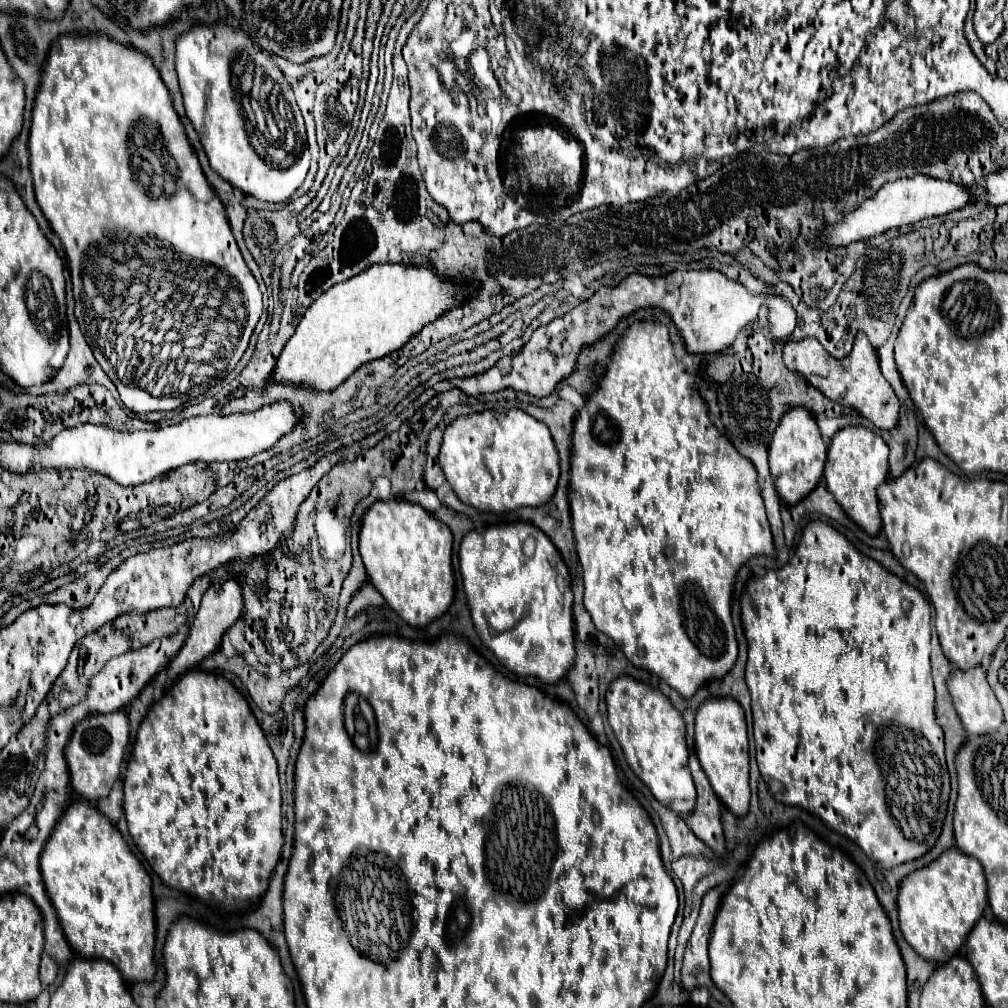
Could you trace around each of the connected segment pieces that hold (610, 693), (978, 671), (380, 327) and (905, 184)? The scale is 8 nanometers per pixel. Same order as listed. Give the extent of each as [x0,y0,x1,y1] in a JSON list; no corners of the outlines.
[[605,675,695,815],[947,665,1003,735],[269,265,461,391],[823,175,971,247]]

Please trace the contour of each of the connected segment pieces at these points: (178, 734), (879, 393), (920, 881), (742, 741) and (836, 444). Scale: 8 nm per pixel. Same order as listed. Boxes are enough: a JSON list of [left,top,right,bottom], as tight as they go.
[[123,669,283,915],[783,331,899,429],[897,847,987,963],[695,697,749,817],[825,427,889,535]]

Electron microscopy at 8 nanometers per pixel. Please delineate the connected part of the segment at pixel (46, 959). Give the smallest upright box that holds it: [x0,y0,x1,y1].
[39,955,57,987]

